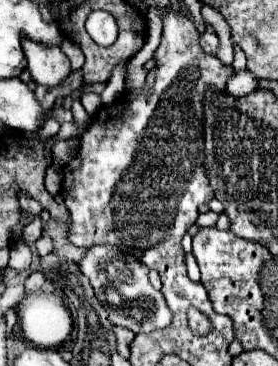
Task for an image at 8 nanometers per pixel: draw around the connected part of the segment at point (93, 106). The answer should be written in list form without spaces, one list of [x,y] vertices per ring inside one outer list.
[[[84,93],[84,95],[80,97],[80,101],[82,101],[84,109],[88,111],[88,115],[96,113],[96,109],[102,105],[102,101],[100,101],[100,95],[96,95],[96,93]]]

